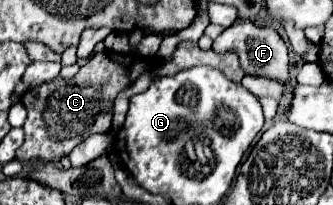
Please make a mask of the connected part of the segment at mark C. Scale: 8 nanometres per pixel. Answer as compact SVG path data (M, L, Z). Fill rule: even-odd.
M181 41L177 45L173 57L165 63L143 59L143 57L139 61L129 55L119 55L119 53L111 53L111 51L95 53L79 69L79 73L73 79L65 81L65 79L57 77L47 83L41 83L39 87L33 87L21 95L21 103L27 109L27 119L23 125L25 141L17 149L17 159L19 161L43 159L43 161L57 163L63 155L69 155L71 149L77 147L91 133L107 133L111 129L113 99L117 97L119 91L123 91L125 87L135 83L139 75L143 75L143 73L151 73L155 77L175 75L177 71L187 69L187 67L195 67L195 65L211 65L215 69L221 69L235 83L241 83L241 79L245 75L235 51L217 55L213 49L201 51L199 45L191 43L191 41ZM219 57L221 57L221 63L219 63ZM103 63L109 63L109 65L103 65Z

